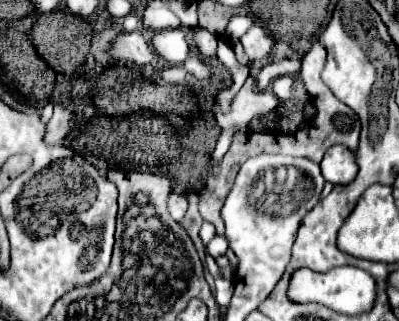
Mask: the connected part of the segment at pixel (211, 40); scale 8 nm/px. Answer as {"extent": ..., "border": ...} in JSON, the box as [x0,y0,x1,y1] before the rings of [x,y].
{"extent":[191,25,217,57],"border":[[[193,25],[191,31],[193,31],[193,41],[197,45],[197,51],[203,57],[215,57],[217,55],[217,35],[199,25]]]}

